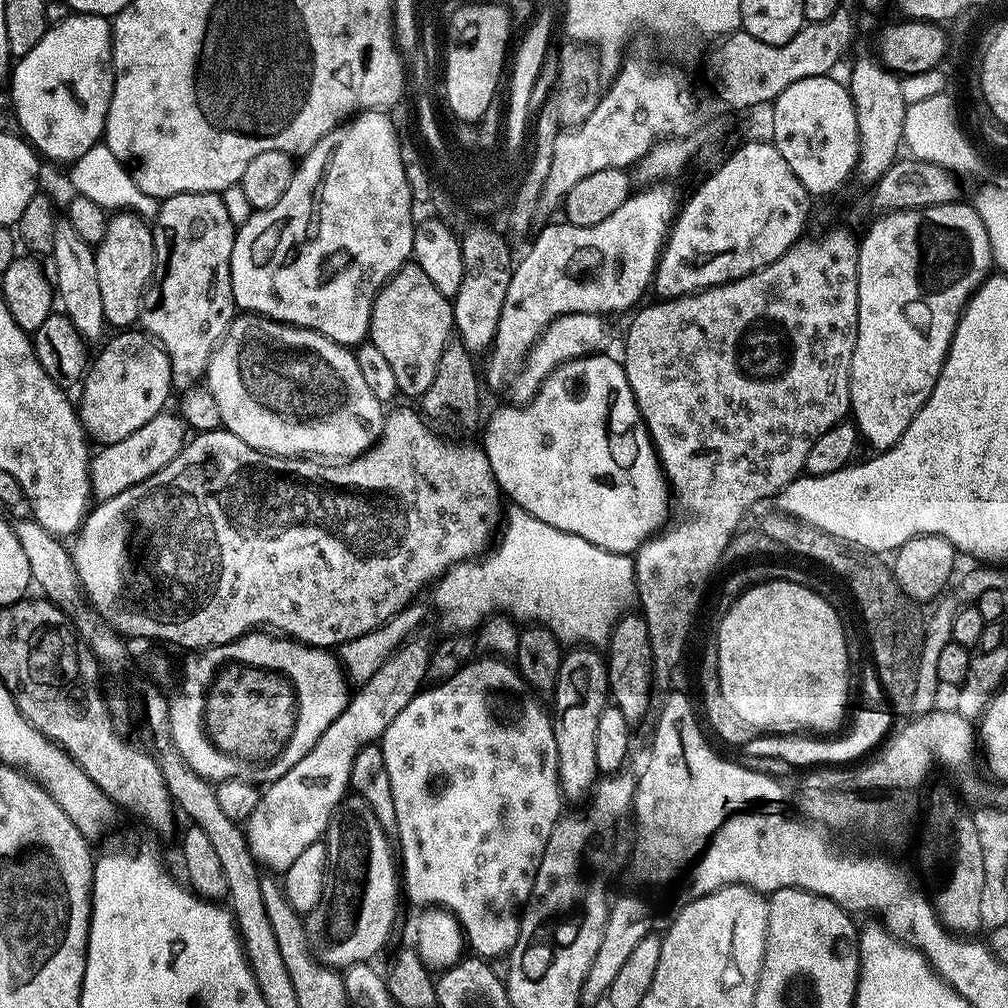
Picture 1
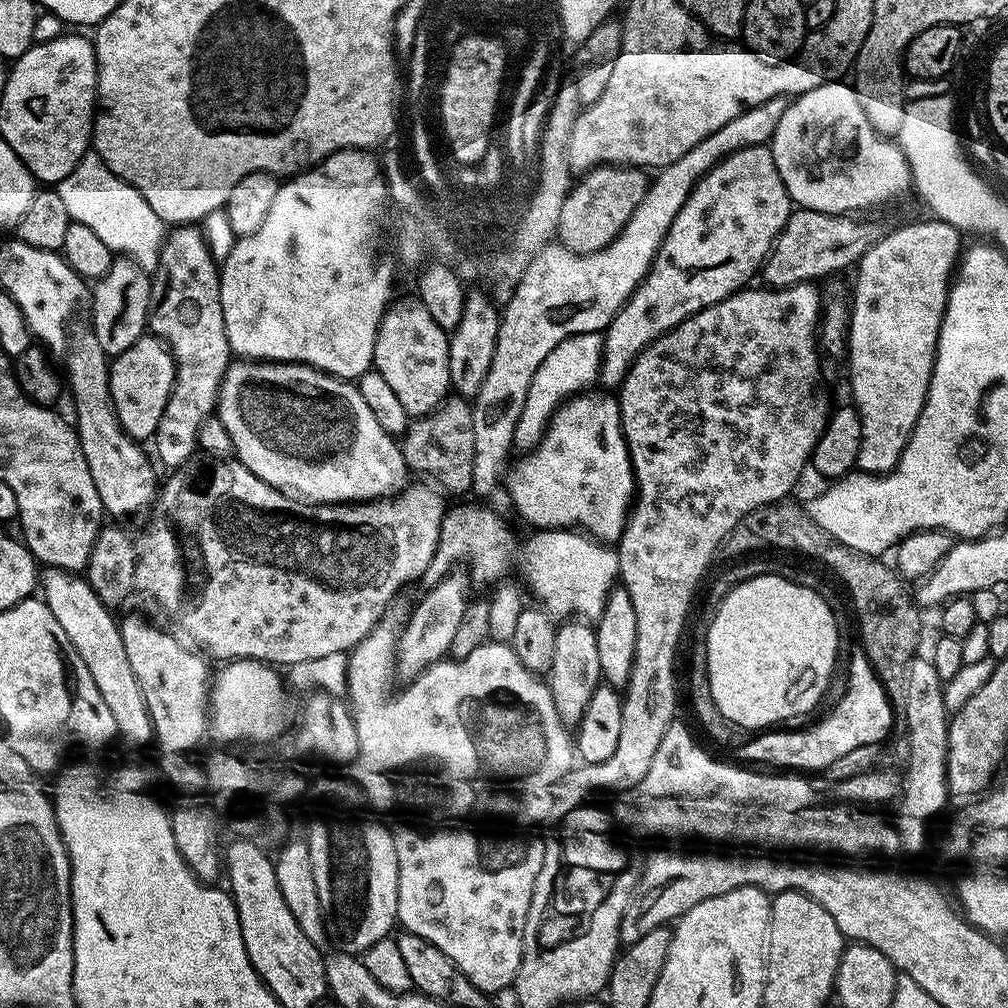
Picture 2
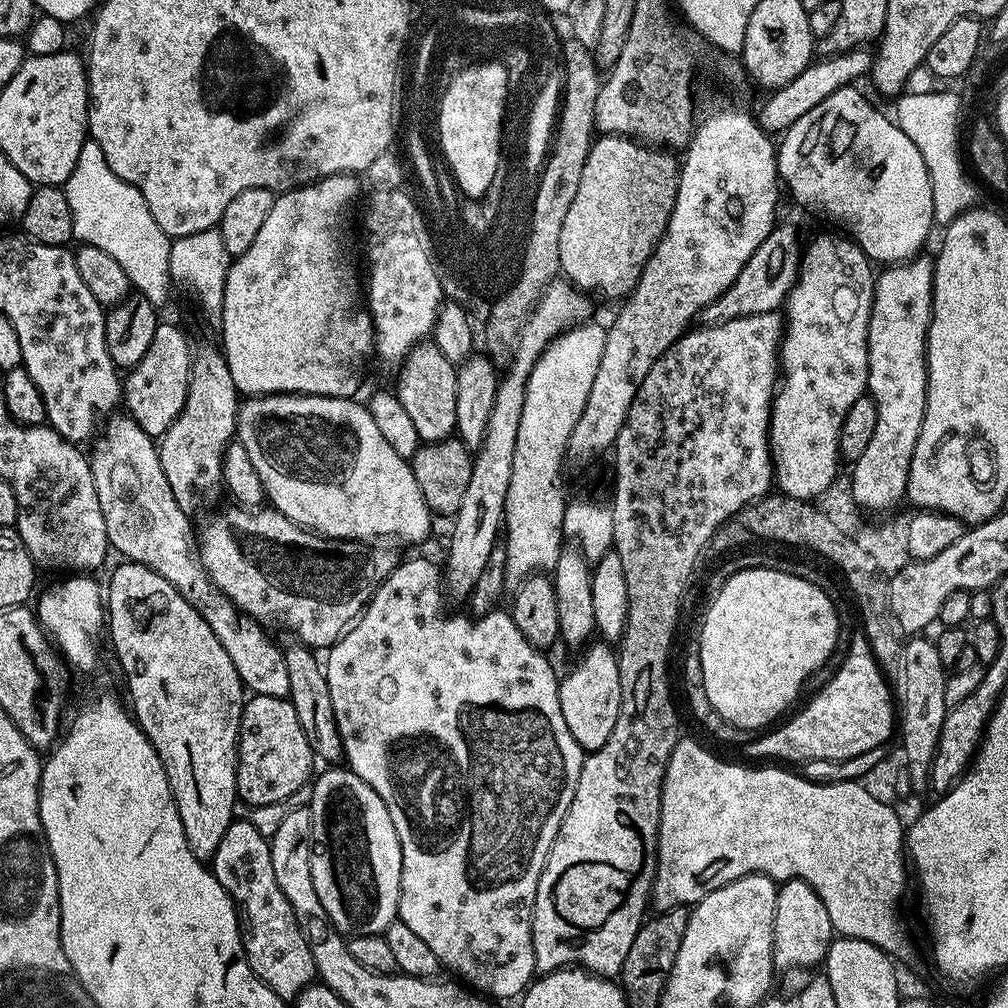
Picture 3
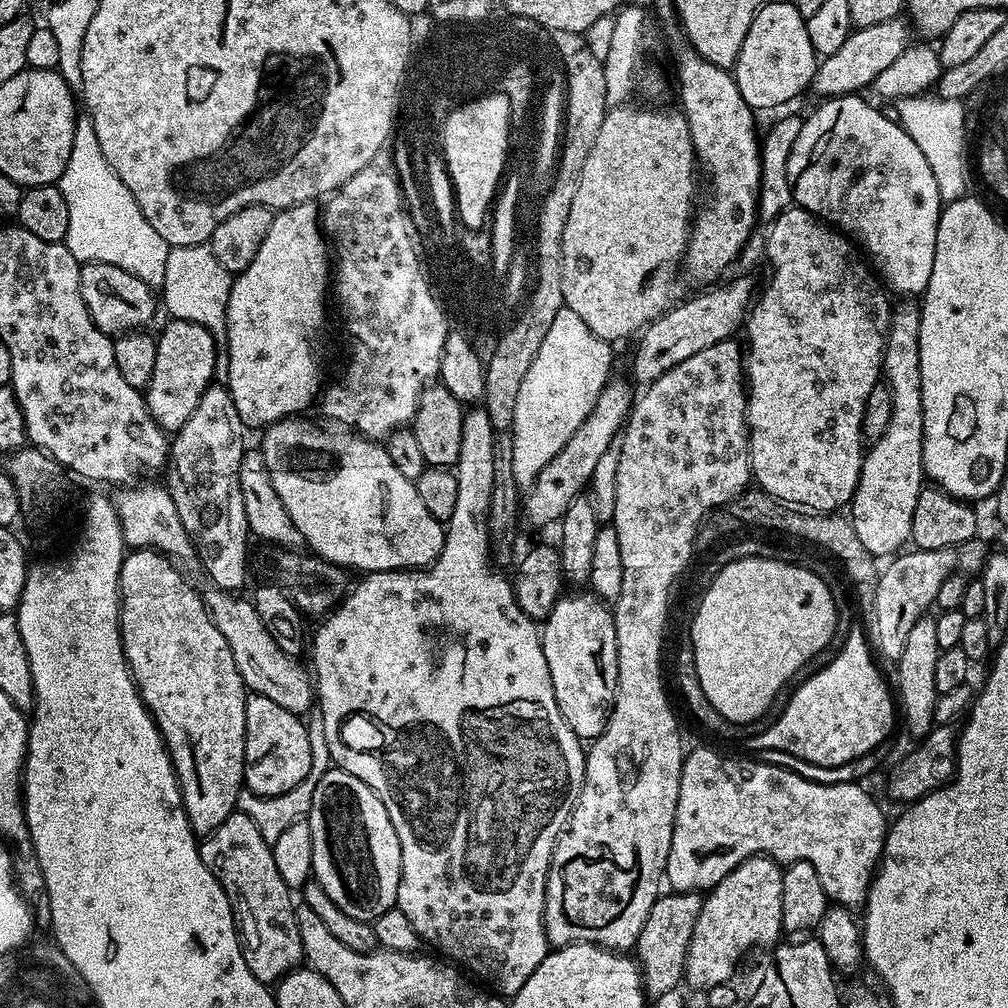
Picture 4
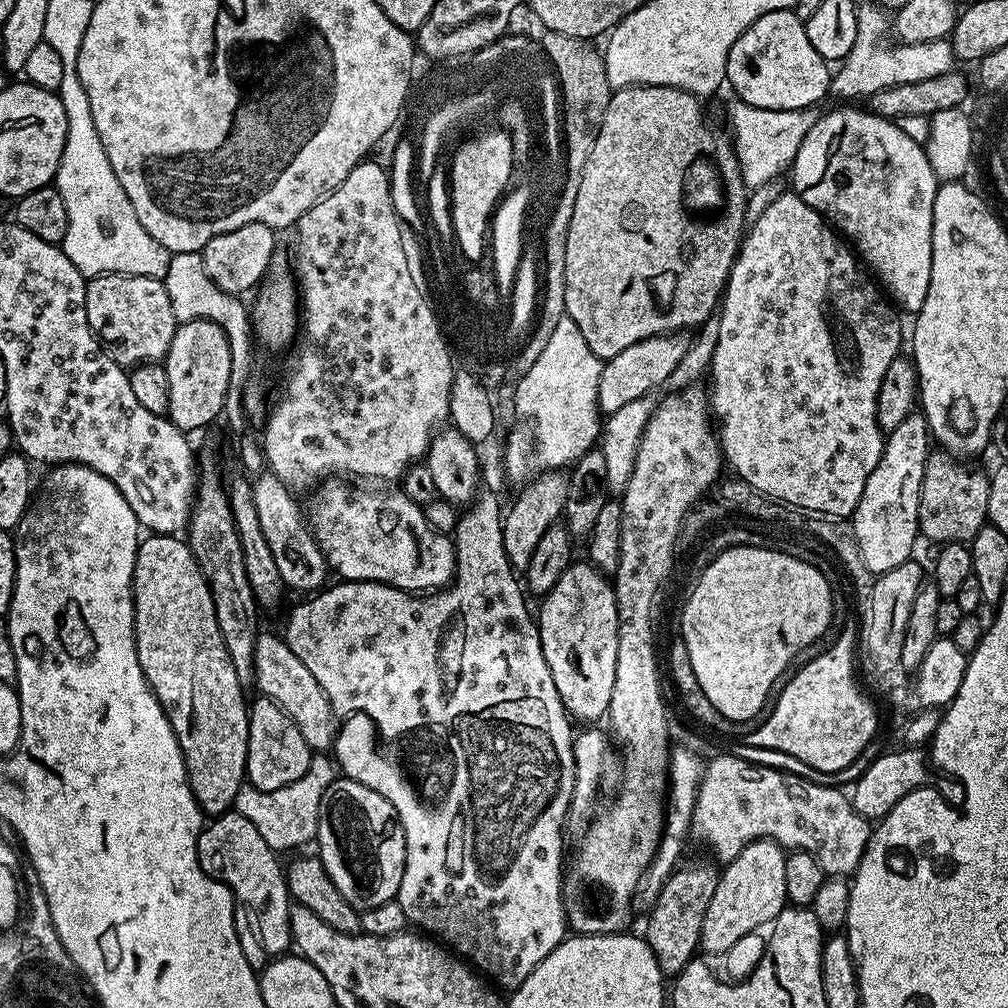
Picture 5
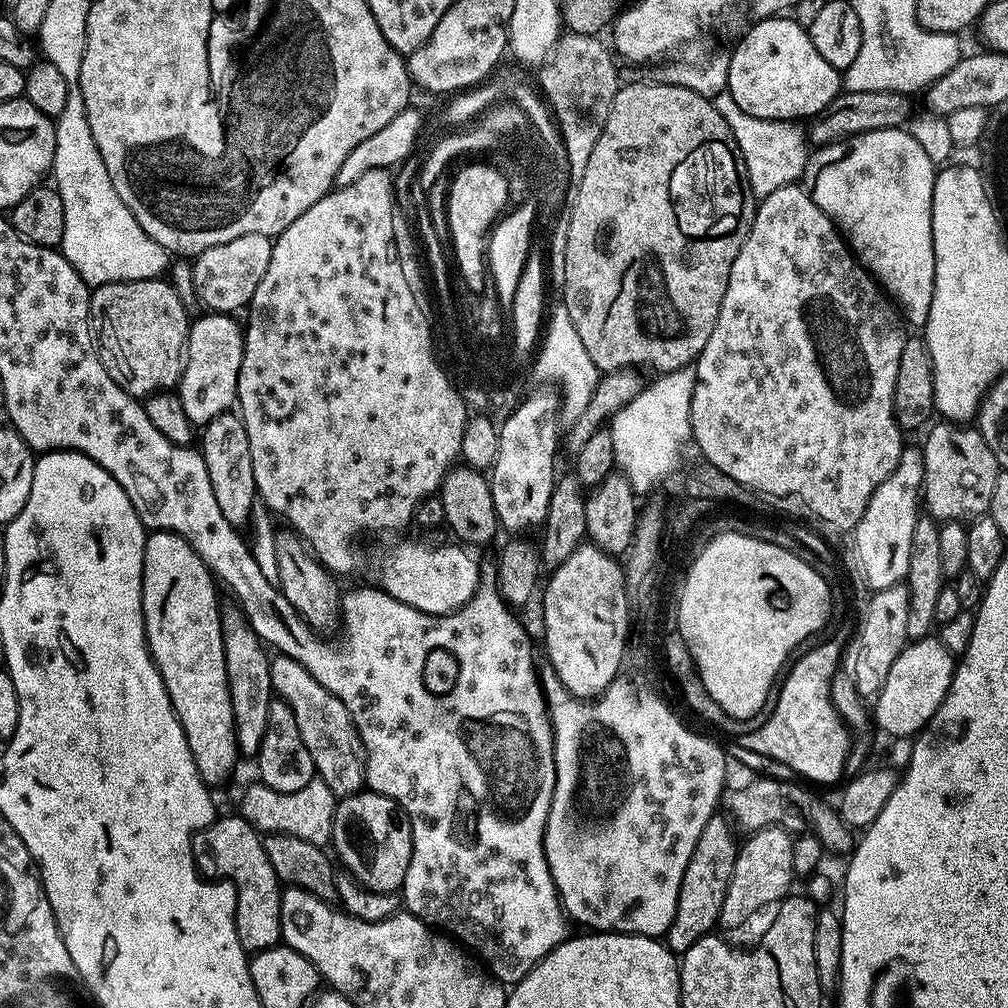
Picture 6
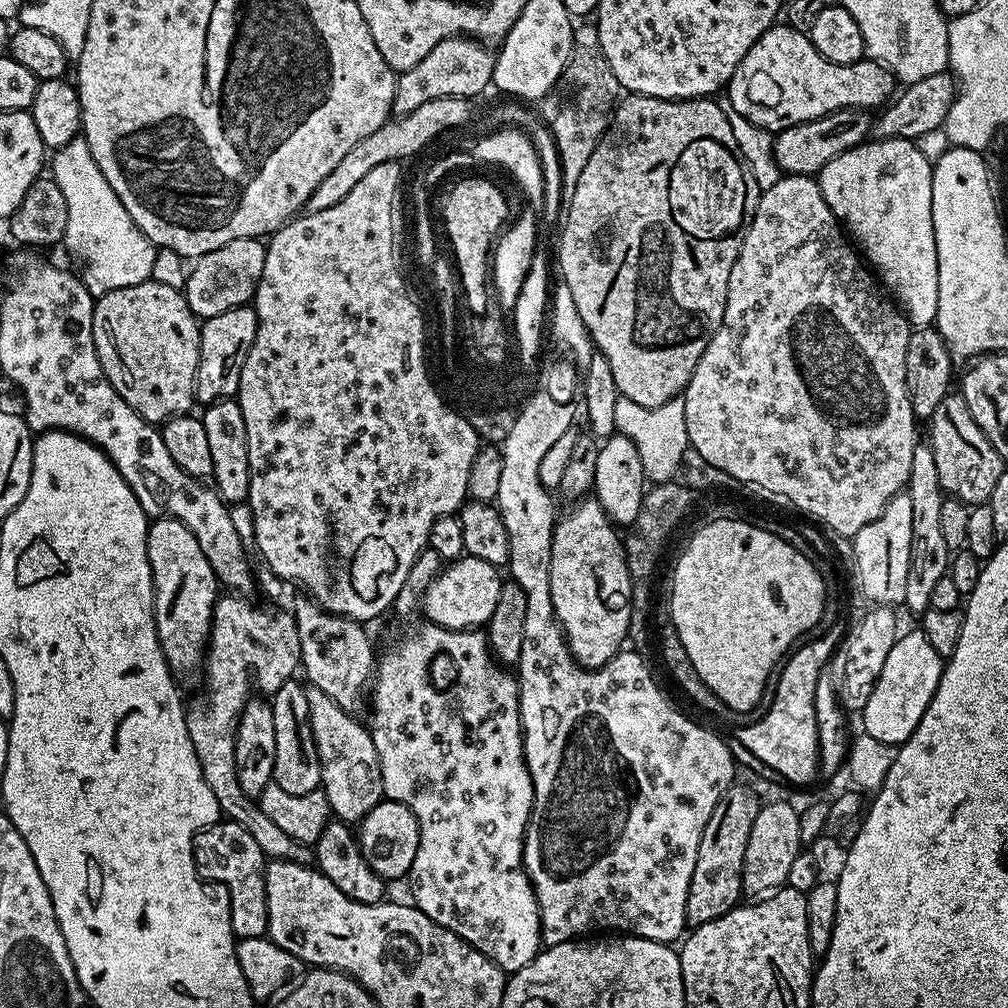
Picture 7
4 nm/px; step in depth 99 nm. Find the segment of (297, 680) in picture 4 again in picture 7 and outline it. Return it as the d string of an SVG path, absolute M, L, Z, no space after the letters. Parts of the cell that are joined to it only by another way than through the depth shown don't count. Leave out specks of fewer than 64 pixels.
M314 687L307 689L306 723L320 759L320 783L335 819L359 822L384 796L378 750L374 750L372 733L356 721L353 713L342 710L334 698Z

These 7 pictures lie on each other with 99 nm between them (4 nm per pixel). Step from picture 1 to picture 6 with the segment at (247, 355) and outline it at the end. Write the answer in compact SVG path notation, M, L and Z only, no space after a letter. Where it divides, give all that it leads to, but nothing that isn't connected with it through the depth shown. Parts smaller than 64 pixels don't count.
M404 540L385 554L380 564L379 587L398 602L414 606L414 610L422 610L426 614L444 616L447 612L456 612L470 602L482 575L482 568L476 565L475 558L468 552L471 551L452 542L423 544L420 540Z

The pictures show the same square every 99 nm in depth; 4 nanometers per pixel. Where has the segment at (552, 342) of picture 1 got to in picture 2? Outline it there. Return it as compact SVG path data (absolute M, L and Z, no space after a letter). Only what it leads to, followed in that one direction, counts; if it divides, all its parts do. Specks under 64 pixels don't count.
M599 332L580 333L567 336L550 354L546 354L546 362L538 366L538 374L534 374L534 382L530 382L530 390L526 394L526 406L522 406L522 418L518 422L518 430L514 434L514 445L520 450L531 450L540 443L548 421L561 403L573 394L587 389L591 380L600 375L600 361L604 359L604 338Z

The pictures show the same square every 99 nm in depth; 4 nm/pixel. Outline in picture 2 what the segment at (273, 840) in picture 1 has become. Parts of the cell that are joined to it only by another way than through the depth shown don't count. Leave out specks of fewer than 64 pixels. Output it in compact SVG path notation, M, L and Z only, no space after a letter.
M460 566L445 571L443 578L435 581L431 587L417 602L410 620L405 621L396 643L396 676L404 679L404 682L415 680L430 665L437 664L451 653L458 622L462 622L462 614L466 614L474 596L471 575Z

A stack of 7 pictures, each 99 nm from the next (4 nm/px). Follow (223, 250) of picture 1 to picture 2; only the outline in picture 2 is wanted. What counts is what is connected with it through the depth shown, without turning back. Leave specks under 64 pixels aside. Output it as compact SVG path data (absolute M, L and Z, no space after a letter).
M176 226L165 235L164 244L160 247L160 266L156 269L152 276L152 305L148 311L148 328L151 335L164 341L169 352L172 353L172 359L176 362L176 381L172 387L172 396L166 402L166 410L162 410L162 418L158 422L158 430L154 437L154 445L156 444L155 455L160 455L159 463L165 464L168 470L180 470L184 465L193 459L192 451L197 451L198 441L200 438L200 428L207 422L209 416L217 411L220 403L220 387L224 381L224 375L228 369L230 361L233 359L234 353L230 342L226 338L226 326L222 318L222 294L220 293L220 268L218 261L212 256L211 250L208 248L208 243L205 240L205 233L198 230L196 226Z

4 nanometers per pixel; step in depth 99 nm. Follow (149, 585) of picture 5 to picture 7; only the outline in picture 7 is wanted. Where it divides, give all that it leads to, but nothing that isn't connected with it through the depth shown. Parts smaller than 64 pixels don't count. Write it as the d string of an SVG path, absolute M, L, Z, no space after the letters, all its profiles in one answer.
M169 516L153 519L148 525L148 561L154 593L152 609L156 615L156 633L160 639L162 654L173 673L192 672L195 668L197 671L204 663L208 631L212 628L212 610L218 599L218 581L214 570L210 562L206 562L206 554L202 554L198 538L190 534L186 525Z

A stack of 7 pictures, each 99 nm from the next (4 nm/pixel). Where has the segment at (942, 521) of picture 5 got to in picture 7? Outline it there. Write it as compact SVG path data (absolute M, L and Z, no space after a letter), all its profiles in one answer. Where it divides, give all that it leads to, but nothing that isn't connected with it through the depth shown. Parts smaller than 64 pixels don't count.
M950 394L942 398L938 410L934 410L931 420L927 421L926 428L926 443L934 450L938 482L944 493L969 506L987 504L998 482L998 474L1005 472L1006 466L990 446L990 438L982 434L982 426L974 422L963 395Z

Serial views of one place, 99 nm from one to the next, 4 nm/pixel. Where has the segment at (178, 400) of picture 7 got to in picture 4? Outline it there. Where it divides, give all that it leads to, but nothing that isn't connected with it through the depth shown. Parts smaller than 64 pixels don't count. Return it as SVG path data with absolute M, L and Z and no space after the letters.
M106 262L81 263L80 289L82 302L86 302L86 310L94 326L113 338L119 338L125 332L147 329L147 324L156 316L156 306L158 310L157 293L146 286L142 278Z

